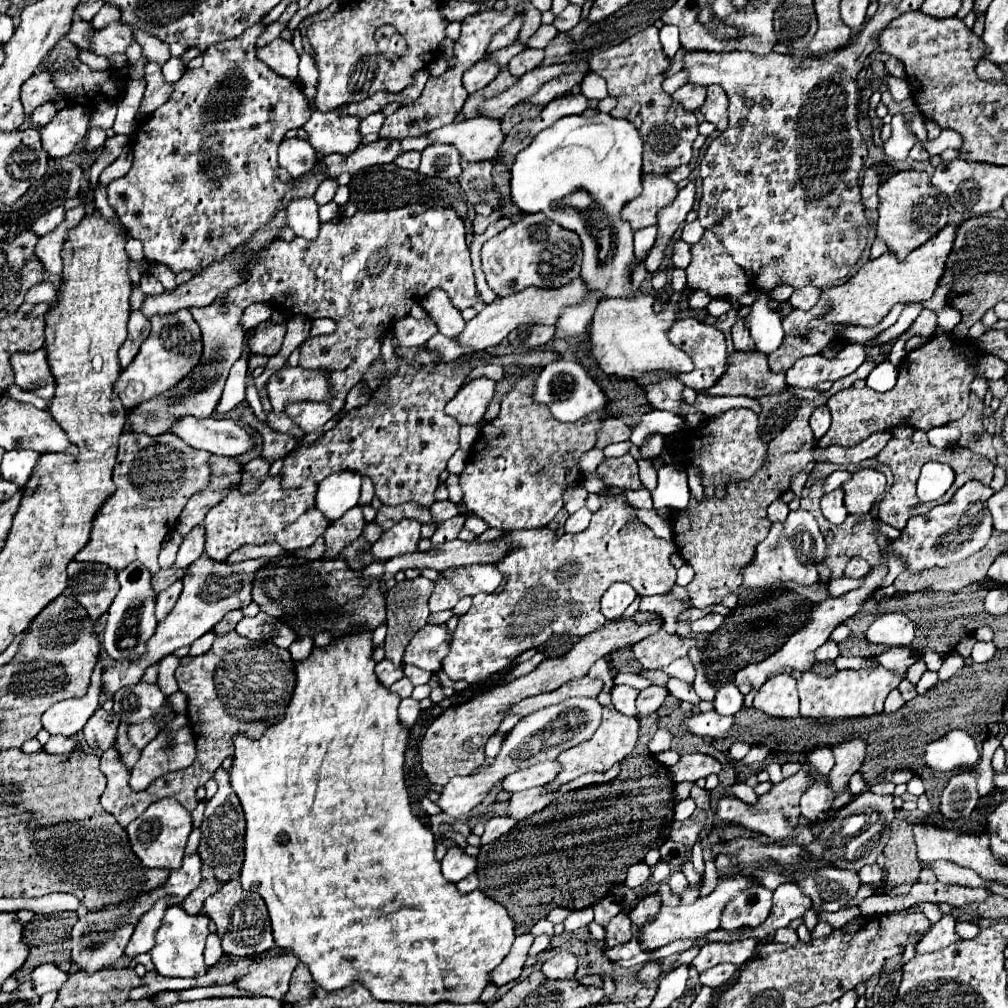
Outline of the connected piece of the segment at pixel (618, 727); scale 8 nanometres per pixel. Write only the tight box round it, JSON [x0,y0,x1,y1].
[545,707,639,791]

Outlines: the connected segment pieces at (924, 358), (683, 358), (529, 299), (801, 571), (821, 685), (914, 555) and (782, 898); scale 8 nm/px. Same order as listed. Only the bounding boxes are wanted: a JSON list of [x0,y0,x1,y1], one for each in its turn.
[[827,335,987,441],[591,265,693,379],[455,279,587,351],[741,509,827,589],[797,667,903,719],[885,481,993,573],[699,883,811,945]]

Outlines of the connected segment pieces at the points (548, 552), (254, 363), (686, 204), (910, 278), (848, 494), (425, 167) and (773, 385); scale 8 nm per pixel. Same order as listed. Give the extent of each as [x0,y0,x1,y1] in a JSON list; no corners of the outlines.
[[443,487,677,683],[245,354,270,384],[645,183,695,273],[783,225,955,335],[843,467,885,517],[419,145,461,179],[705,353,787,397]]

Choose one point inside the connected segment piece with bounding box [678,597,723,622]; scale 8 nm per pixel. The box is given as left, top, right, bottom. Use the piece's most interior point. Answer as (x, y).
(691, 614)

